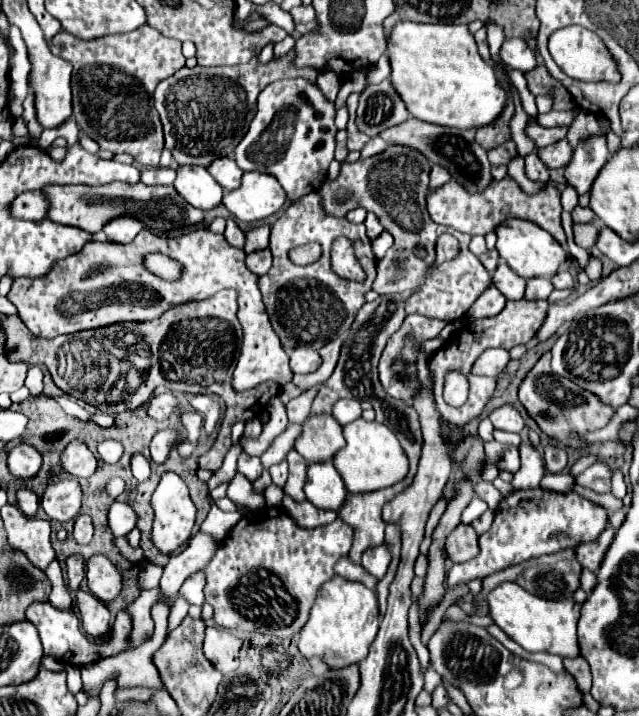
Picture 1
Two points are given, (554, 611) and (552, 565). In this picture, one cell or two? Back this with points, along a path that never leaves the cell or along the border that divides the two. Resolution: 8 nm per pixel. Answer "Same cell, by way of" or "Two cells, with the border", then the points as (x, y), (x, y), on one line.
Two cells, with the border (486, 601), (487, 594), (491, 590), (494, 590), (499, 584), (508, 581), (514, 582), (527, 590), (527, 592), (547, 600), (559, 601), (573, 597)

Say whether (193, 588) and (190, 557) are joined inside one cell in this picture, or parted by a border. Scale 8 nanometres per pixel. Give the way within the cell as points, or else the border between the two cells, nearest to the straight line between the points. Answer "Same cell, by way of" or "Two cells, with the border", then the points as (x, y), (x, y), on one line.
Two cells, with the border (168, 601), (173, 596), (176, 596), (176, 593), (182, 588), (187, 578), (201, 571)

